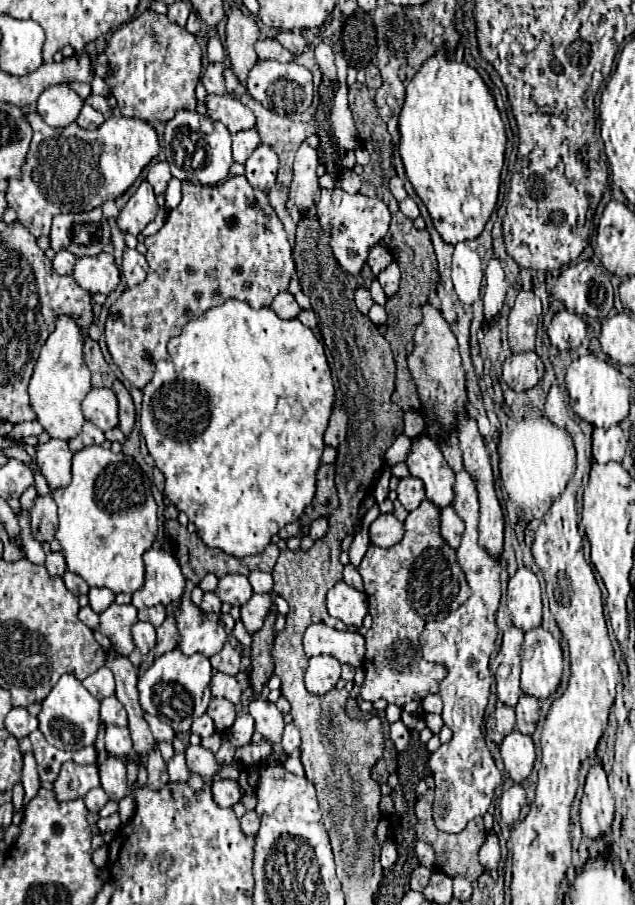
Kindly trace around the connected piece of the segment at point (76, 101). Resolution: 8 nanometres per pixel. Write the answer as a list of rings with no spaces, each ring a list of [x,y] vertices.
[[[67,84],[47,88],[37,100],[37,112],[53,128],[65,128],[73,124],[81,112],[81,106],[83,100]]]

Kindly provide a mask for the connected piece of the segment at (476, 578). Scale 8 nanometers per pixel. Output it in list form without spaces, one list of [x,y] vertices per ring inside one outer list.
[[[467,472],[457,474],[453,490],[453,508],[465,522],[461,546],[457,548],[457,560],[473,594],[457,612],[451,612],[439,622],[429,622],[421,632],[421,648],[425,658],[431,662],[443,662],[449,668],[449,674],[439,684],[439,696],[443,700],[443,722],[453,730],[453,738],[451,742],[441,744],[441,748],[429,758],[429,768],[435,778],[433,822],[443,832],[461,832],[469,820],[485,816],[489,804],[493,802],[493,792],[501,782],[501,772],[497,770],[481,732],[491,688],[489,656],[495,650],[495,638],[499,632],[495,626],[495,612],[501,600],[499,560],[495,560],[477,542],[479,502],[471,476]]]

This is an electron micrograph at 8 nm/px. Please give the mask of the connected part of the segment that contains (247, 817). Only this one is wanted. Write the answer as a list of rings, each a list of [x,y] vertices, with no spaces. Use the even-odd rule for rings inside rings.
[[[249,810],[249,812],[245,812],[243,814],[243,818],[241,818],[241,828],[243,828],[243,832],[247,832],[249,836],[255,836],[257,832],[259,832],[259,816],[257,816],[257,812],[255,810]]]

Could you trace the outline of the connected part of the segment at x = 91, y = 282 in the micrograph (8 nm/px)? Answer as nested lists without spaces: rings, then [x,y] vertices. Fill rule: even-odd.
[[[101,252],[97,256],[77,258],[73,278],[81,288],[85,288],[91,294],[97,294],[97,292],[109,294],[119,284],[119,270],[113,262],[113,256],[107,252]]]

